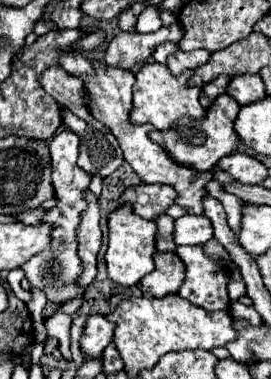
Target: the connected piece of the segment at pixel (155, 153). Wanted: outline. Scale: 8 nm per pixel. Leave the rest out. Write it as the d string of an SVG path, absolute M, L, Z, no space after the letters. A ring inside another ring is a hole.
M92 60L92 68L94 68L96 76L86 76L86 74L80 76L84 80L86 106L98 122L102 122L106 128L110 128L110 132L114 134L114 138L118 140L118 144L124 152L124 160L132 166L132 170L138 174L138 178L142 182L146 182L146 184L170 184L178 194L176 204L186 208L188 214L202 214L202 198L208 194L206 184L212 178L212 171L194 172L192 168L184 168L178 162L174 164L166 156L166 152L148 138L148 132L152 130L152 126L136 126L130 122L132 84L134 84L134 74L130 70L112 68L112 66L106 66L104 62L98 62L98 60Z

